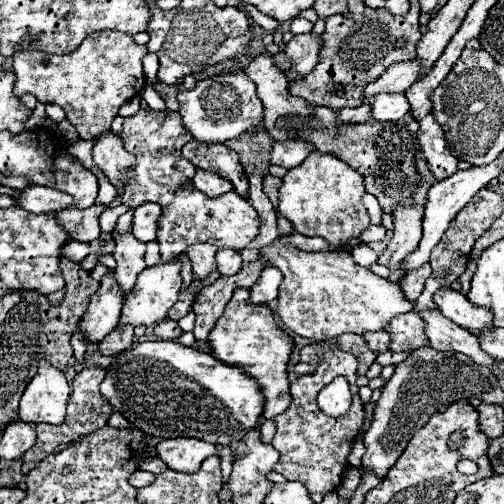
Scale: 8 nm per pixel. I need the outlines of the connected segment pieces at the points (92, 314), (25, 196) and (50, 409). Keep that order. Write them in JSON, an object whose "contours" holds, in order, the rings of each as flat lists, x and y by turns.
{"contours":[[[108,270,100,282,100,288,92,294,84,318,78,324,78,328,88,334,88,342,100,342,116,328,122,302,124,292,114,278,114,270]],[[28,186,26,190,22,190,20,198,18,198,18,206,22,206,24,210,32,212,32,214,48,214,48,212,62,212,66,208,70,208,74,202,66,192,54,190,54,188,46,188,46,186]],[[40,360,36,376,30,380,28,388,22,394,18,416,28,424,62,424,66,416,68,396,70,386,64,372,54,368,50,362]]]}

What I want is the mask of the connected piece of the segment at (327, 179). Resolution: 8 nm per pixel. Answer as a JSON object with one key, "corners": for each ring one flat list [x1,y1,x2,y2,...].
{"corners":[[314,150,304,164,288,170,280,186,278,214,288,218,296,232,304,236,322,236,330,250,340,250,348,240,360,238,362,230,368,228,370,216,362,204,364,176,356,174,350,166,344,166,332,154,320,154]]}

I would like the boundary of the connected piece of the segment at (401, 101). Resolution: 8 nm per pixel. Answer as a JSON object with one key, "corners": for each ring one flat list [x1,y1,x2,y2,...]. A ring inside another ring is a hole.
{"corners":[[376,94,368,100,368,104,372,108,372,118,378,122,396,122,410,110,404,94]]}

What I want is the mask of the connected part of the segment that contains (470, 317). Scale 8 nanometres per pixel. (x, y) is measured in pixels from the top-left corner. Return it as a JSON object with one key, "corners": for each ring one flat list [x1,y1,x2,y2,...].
{"corners":[[440,288,434,292,434,302,446,318,470,332,480,332,492,326,492,314,480,310,478,306,472,306,472,302,468,302,462,292,456,292,452,288]]}

